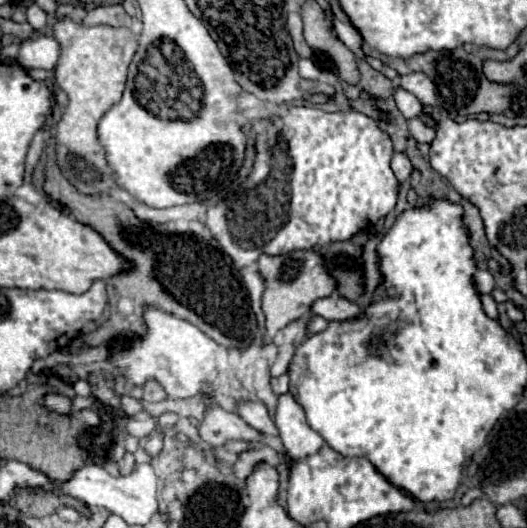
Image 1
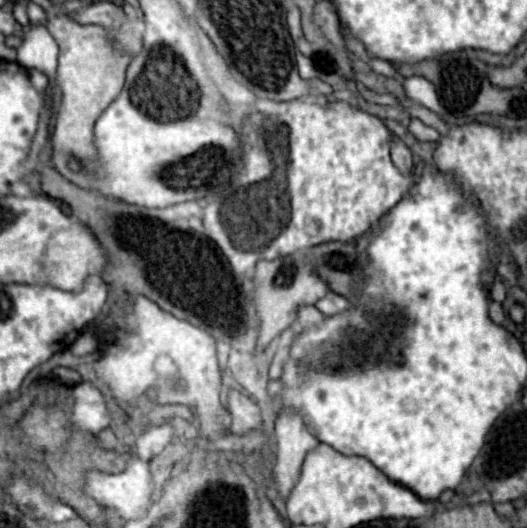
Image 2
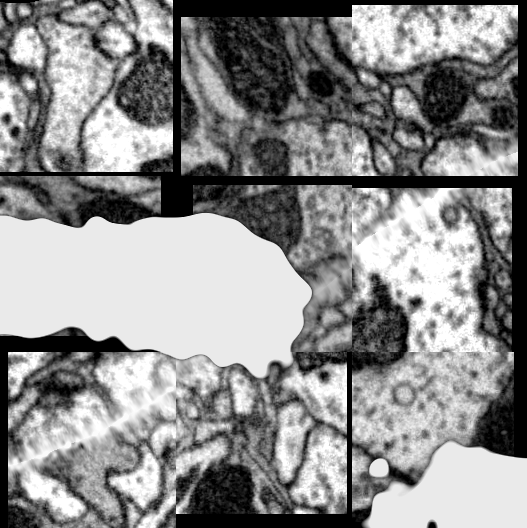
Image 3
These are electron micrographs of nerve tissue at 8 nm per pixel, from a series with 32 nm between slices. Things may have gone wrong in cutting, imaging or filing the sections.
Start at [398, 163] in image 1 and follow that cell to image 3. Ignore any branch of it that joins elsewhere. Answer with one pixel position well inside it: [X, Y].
[385, 161]

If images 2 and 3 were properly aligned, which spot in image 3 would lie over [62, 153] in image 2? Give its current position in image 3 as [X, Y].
[52, 153]

